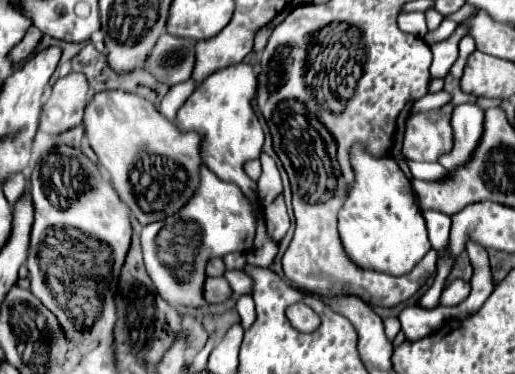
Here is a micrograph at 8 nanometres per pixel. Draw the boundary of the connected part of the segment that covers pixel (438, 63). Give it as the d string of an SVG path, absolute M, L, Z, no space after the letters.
M458 24L456 32L450 38L446 38L446 40L436 42L436 44L430 46L432 48L432 54L434 54L434 62L430 66L430 80L436 80L436 78L442 78L444 80L448 76L452 64L458 58L458 42L466 34L468 34L468 28L462 26L462 24Z

